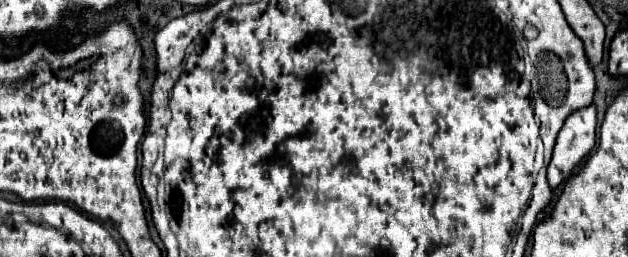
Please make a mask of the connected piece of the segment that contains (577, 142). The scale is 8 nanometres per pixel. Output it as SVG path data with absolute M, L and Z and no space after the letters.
M596 104L572 112L558 132L552 162L548 166L548 182L552 188L562 184L576 166L590 154L596 144Z

